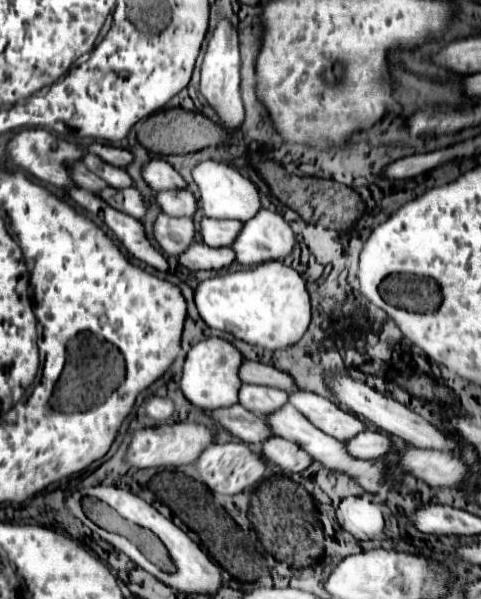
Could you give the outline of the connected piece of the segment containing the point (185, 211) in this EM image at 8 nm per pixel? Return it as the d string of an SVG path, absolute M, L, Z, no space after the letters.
M160 190L152 192L160 210L168 216L188 216L192 218L196 210L196 200L188 190Z

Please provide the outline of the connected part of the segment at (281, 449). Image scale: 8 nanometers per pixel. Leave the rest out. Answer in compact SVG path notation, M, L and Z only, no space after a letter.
M270 436L264 442L258 444L260 456L272 464L282 468L284 472L302 472L304 468L308 468L312 464L312 458L294 442L278 438L278 436Z

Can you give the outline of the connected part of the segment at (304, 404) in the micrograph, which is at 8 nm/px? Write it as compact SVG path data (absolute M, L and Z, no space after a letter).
M294 390L294 392L290 392L288 402L300 414L304 414L318 430L322 430L328 436L334 436L338 440L348 440L354 434L364 430L364 424L354 414L342 410L332 400L318 396L314 392Z

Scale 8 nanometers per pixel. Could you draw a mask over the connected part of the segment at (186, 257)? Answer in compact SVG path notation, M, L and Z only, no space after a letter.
M192 242L182 254L176 256L178 264L188 270L214 270L234 262L232 248L212 248L202 242Z

